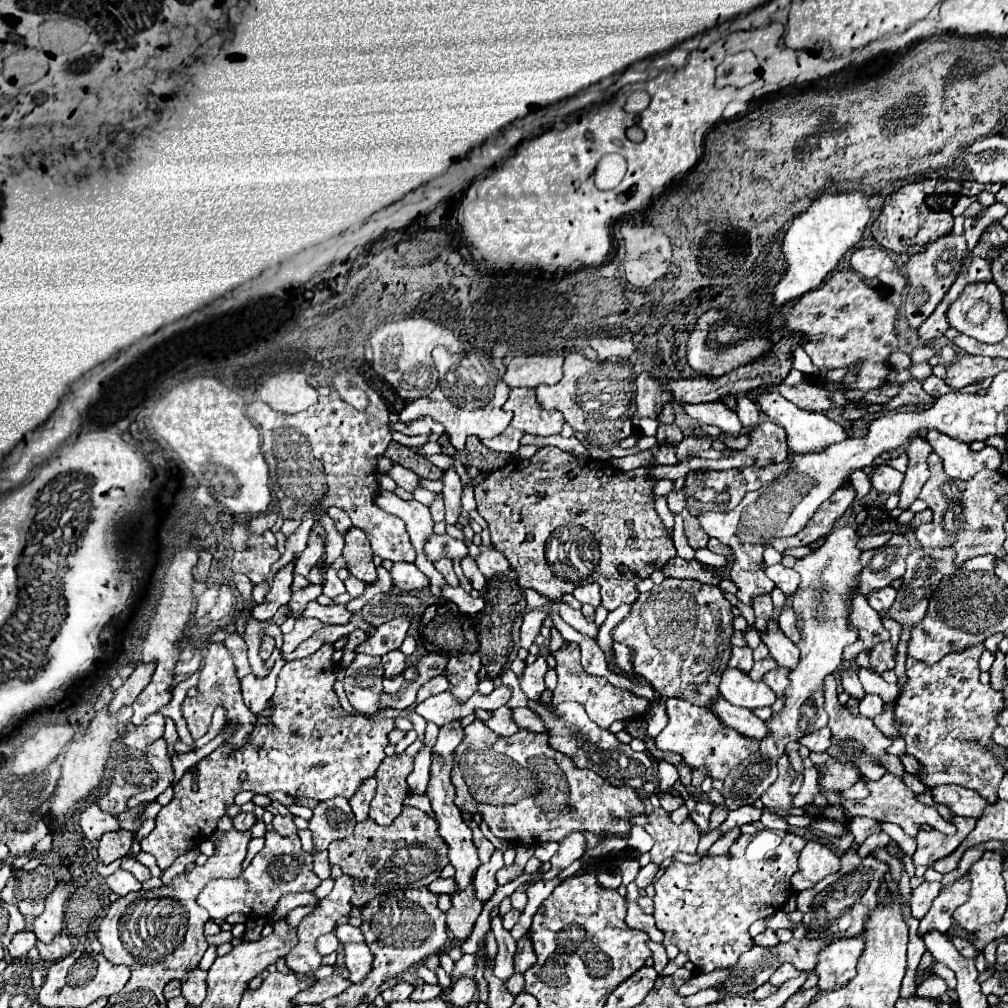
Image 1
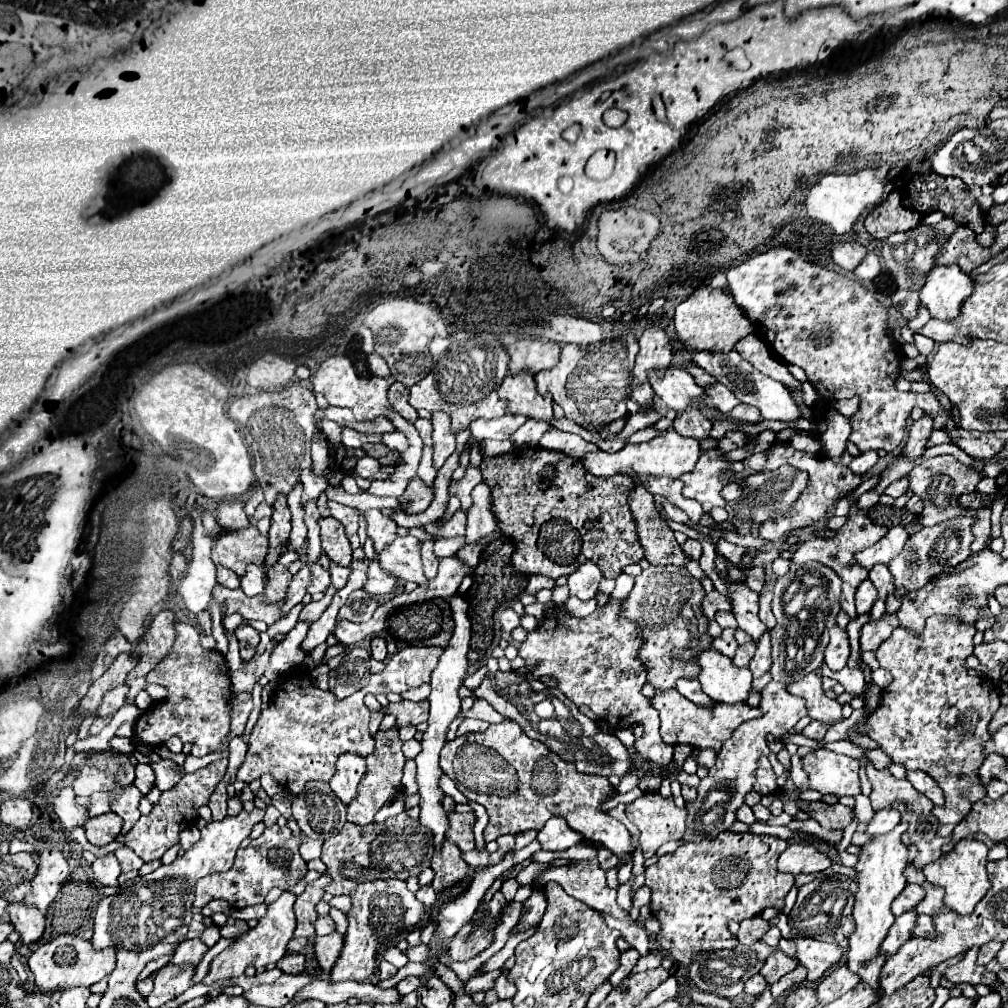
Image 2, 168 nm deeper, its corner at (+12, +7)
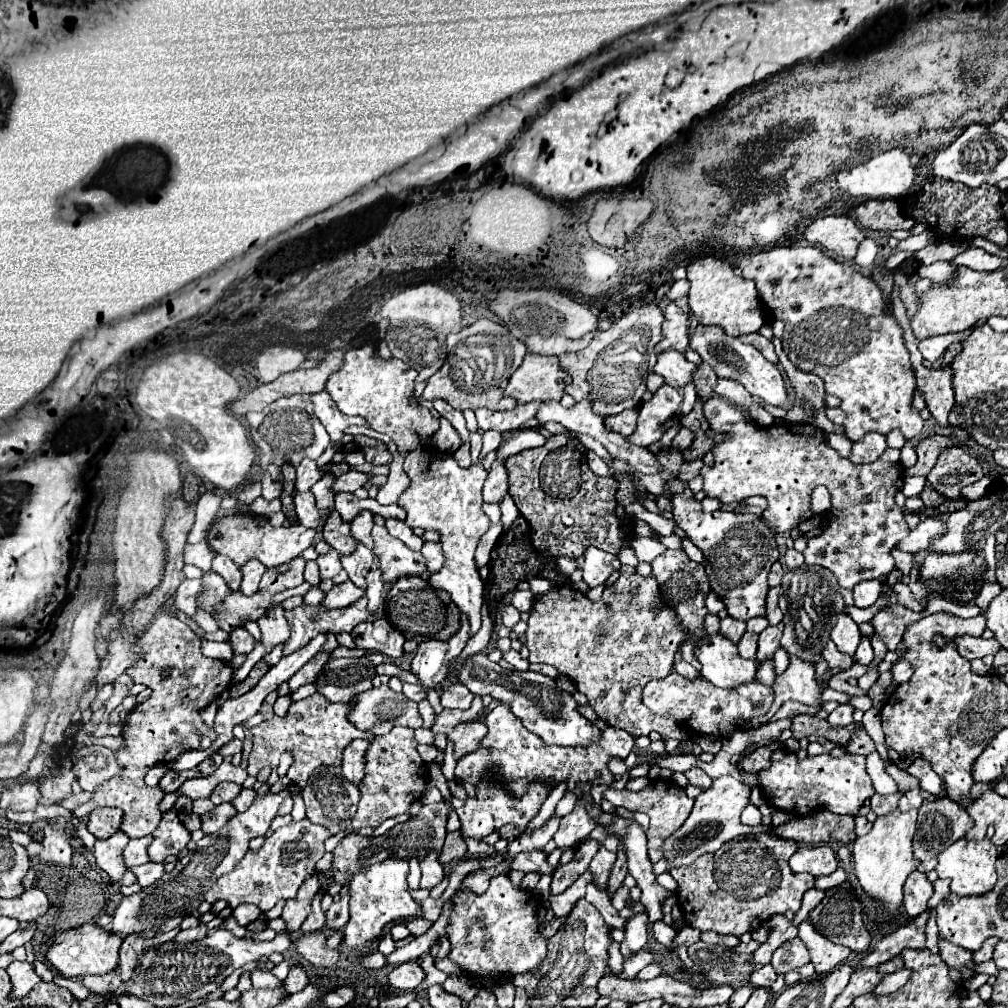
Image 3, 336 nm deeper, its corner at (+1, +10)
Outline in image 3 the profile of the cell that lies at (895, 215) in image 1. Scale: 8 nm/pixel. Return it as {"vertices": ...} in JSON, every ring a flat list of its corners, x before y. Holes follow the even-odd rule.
{"vertices":[[895,199,865,201,863,205,851,209,849,217,855,217,863,227,873,231,911,229,915,225,915,221,901,211,901,205]]}

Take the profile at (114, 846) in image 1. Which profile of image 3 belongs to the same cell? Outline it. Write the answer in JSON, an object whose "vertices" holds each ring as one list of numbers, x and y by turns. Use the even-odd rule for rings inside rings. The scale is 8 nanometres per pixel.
{"vertices":[[103,807,103,809,95,809,89,815,87,821,87,829,97,837,97,839,107,839,111,835,115,835,121,827,123,821,123,813,121,809,113,809,113,807]]}

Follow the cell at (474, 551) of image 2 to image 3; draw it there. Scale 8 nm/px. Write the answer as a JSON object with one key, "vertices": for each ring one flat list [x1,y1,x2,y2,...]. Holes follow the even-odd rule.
{"vertices":[[505,495,505,501,501,503,501,523,503,523,503,531,507,531,511,525,513,525,513,521,519,517,519,511,517,511,517,507,515,507,515,503,513,503,513,499,509,499,507,495]]}

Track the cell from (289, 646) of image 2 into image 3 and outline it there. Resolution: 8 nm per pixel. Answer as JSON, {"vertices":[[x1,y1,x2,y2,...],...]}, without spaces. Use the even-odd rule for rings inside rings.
{"vertices":[[345,581,341,585,335,585,325,595,325,599,321,601,321,607,325,607,325,609,339,609,339,607,345,607,345,605,355,603,363,595,365,595,365,591,361,591,359,587,355,587,351,581]]}

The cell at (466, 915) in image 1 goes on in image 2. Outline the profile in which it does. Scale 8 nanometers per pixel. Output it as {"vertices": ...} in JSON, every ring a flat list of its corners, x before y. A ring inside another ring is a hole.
{"vertices":[[446,840,442,848,436,848,430,868,434,870,432,888,436,892,444,892,452,884,460,882,468,872,468,864,462,860,462,852,450,840]]}

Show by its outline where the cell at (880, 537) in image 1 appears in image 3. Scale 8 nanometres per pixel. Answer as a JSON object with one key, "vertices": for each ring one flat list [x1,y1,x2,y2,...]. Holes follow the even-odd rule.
{"vertices":[[719,397,709,399,707,405,703,405,703,413,715,433,731,433,729,439,713,447,713,465,705,465,699,471,707,497,721,503,735,503,749,495,775,497,761,518,771,531,781,533,797,527,811,515,811,493,817,485,825,485,831,495,831,509,825,513,829,525,819,537,809,539,803,553,805,563,831,569,839,585,849,591,865,579,883,579,893,571,891,549,909,533,903,509,893,501,895,493,903,489,903,465,897,449,885,449,885,453,869,465,855,465,831,449,825,433,815,425,757,427,741,409]]}

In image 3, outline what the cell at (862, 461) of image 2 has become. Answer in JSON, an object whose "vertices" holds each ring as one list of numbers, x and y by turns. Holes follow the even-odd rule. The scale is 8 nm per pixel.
{"vertices":[[869,433,861,441,853,443,853,451,851,451,849,461,853,461,853,463,873,463,877,457,883,455,885,449,887,449,885,437,879,435,879,433]]}

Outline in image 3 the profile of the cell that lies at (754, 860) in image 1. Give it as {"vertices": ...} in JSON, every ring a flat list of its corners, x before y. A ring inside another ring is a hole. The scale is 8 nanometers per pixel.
{"vertices":[[771,833,745,835,733,841,727,841,719,851,705,853,697,857,691,865,669,869,671,877,677,881,677,905,683,911,685,923,699,931,715,931,719,935,737,935,741,937,745,931,753,931,761,927,771,915,797,911,801,907,801,897,807,889,813,887,813,875,797,875,789,869,789,857,797,851,797,843,789,839,781,839]]}

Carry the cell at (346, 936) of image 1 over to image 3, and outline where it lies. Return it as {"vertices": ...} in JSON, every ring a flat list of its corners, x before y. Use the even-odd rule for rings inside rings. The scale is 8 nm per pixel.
{"vertices":[[343,895,339,901,335,901,327,911,327,923,325,927,331,931,339,931,349,921,349,895]]}

